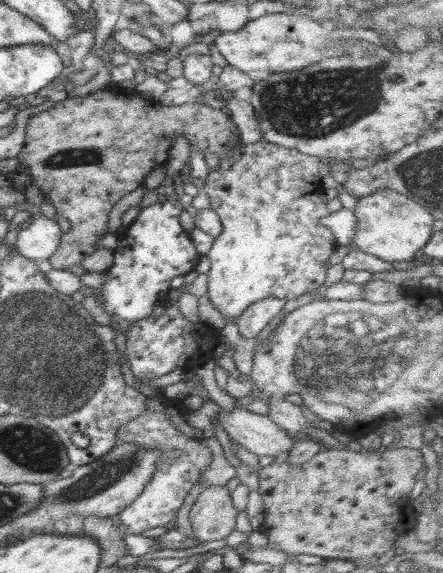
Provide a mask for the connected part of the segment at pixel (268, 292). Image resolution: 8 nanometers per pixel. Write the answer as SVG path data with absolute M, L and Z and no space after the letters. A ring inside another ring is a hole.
M260 140L248 145L241 142L229 158L220 160L218 168L211 170L202 191L208 194L211 210L218 216L223 228L207 254L211 261L207 273L207 296L214 308L226 318L228 325L234 325L236 318L240 318L252 302L264 298L294 300L324 285L327 279L326 261L337 245L326 223L330 211L323 202L324 187L318 177L325 167L321 158Z

